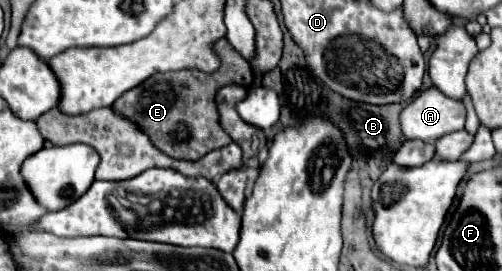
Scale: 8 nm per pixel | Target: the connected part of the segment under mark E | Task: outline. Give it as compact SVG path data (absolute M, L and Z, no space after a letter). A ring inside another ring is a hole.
M225 38L215 42L213 50L217 52L221 66L219 70L205 74L201 70L179 70L179 72L163 72L153 74L143 84L127 90L113 106L115 114L127 116L127 120L135 122L151 142L171 158L181 160L199 160L207 152L223 148L231 144L229 134L219 126L219 114L215 108L215 92L227 84L239 84L251 88L253 70L247 60L243 60Z

